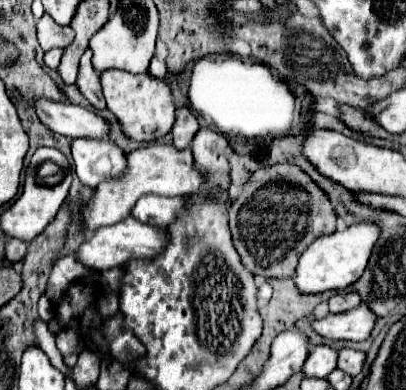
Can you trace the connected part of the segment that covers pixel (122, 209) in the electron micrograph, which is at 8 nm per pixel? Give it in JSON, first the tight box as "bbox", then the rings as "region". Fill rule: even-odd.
{"bbox":[82,145,206,231],"region":[[[148,145],[128,153],[128,177],[120,181],[104,181],[100,189],[94,193],[90,203],[82,209],[84,225],[88,231],[96,231],[102,225],[112,225],[126,219],[132,213],[132,207],[142,195],[154,193],[164,197],[188,195],[200,189],[206,183],[206,175],[194,163],[194,155],[190,149],[176,149],[174,145]]]}

